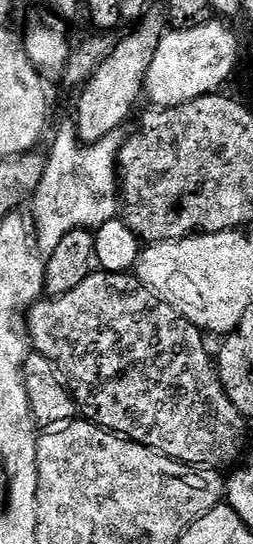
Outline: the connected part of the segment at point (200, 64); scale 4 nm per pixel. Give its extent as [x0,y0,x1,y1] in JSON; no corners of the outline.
[145,18,237,109]

